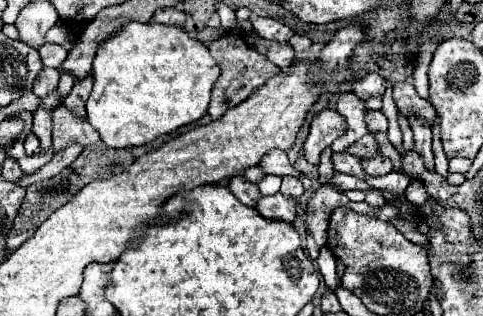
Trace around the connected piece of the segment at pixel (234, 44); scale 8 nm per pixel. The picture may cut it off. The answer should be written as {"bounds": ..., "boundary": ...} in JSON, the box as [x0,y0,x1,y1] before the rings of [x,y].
{"bounds":[208,32,280,120],"boundary":[[[240,32],[224,34],[222,38],[210,42],[208,50],[222,70],[218,82],[212,88],[212,100],[210,100],[210,108],[208,108],[208,114],[212,116],[212,120],[218,120],[228,108],[234,108],[240,102],[244,102],[256,88],[260,88],[268,78],[272,78],[280,72],[280,68],[274,66],[272,62],[268,62],[268,58],[264,54],[260,54],[252,46],[248,46],[244,40],[244,34],[240,34]]]}

